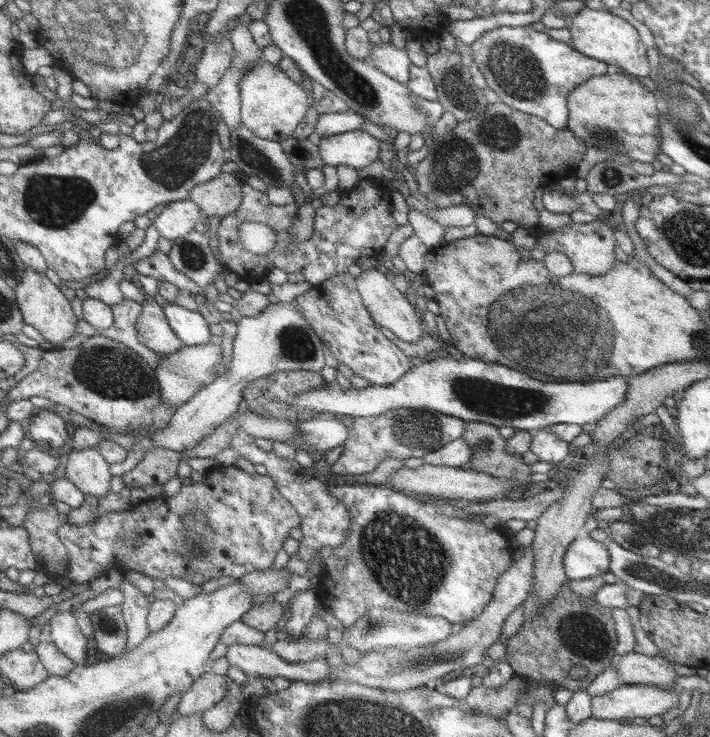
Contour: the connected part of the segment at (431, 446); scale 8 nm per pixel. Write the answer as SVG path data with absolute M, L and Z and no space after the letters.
M398 408L398 410L384 412L380 416L370 418L332 417L340 420L348 429L348 438L344 442L344 450L342 450L339 460L334 465L325 467L330 475L340 478L370 474L385 458L397 458L402 462L406 458L422 458L461 438L466 429L464 420L426 409Z

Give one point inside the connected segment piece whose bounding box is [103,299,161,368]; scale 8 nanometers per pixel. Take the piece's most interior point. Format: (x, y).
(127, 314)

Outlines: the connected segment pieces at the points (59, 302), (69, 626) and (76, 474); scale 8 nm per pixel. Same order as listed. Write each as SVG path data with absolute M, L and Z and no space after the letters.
M27 268L26 276L17 290L17 299L26 324L30 324L44 336L44 340L52 344L64 344L78 332L78 316L74 314L72 300L62 292L58 284L54 284L44 272Z
M73 610L56 613L50 620L51 634L62 652L65 652L77 665L88 664L88 635L79 625L77 614Z
M96 447L70 452L66 478L86 495L98 498L112 492L112 464Z

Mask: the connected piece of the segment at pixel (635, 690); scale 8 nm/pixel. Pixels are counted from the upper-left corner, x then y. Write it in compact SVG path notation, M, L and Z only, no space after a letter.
M621 684L613 692L591 698L592 717L618 721L620 718L646 719L660 716L678 705L680 690L662 690L654 686Z

